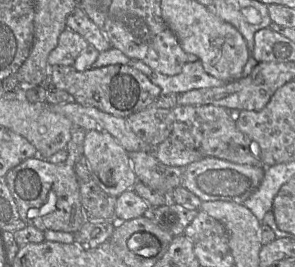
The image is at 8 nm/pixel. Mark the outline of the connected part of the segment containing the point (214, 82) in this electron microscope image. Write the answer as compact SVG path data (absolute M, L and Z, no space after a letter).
M132 59L130 66L145 74L155 85L161 88L162 94L181 94L195 89L220 87L224 81L208 74L202 63L186 63L182 71L173 76L154 71L144 62Z

